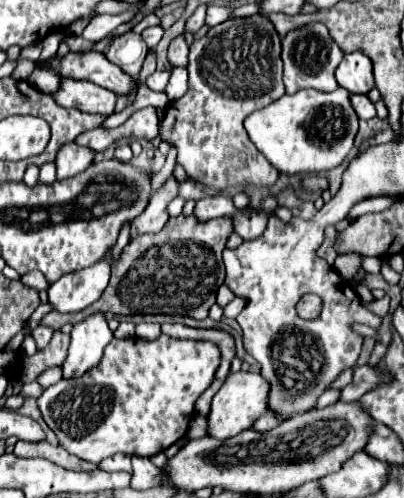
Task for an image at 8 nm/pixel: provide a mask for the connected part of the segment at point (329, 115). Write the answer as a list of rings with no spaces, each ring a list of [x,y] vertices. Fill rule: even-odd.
[[[336,88],[334,92],[318,92],[318,90],[300,90],[296,94],[284,94],[270,106],[252,112],[244,128],[258,148],[260,154],[280,172],[280,174],[308,174],[308,172],[326,172],[336,168],[350,152],[354,144],[354,136],[358,130],[358,116],[350,106],[350,94],[344,88]]]

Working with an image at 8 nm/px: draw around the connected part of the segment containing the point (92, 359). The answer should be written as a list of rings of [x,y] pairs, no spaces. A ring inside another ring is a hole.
[[[100,312],[84,318],[84,322],[74,324],[72,342],[64,360],[64,378],[74,378],[94,368],[112,338],[114,332],[108,328],[106,316]]]

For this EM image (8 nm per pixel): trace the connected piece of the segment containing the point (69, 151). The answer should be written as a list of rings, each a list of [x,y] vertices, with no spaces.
[[[64,144],[56,156],[56,166],[58,166],[58,180],[60,178],[70,178],[76,176],[80,172],[84,172],[92,160],[94,160],[96,152],[88,150],[86,146],[78,146],[78,144]]]

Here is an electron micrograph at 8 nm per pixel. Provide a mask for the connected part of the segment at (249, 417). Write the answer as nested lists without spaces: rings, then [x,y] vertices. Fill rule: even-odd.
[[[242,370],[228,374],[224,386],[212,400],[212,408],[208,414],[208,434],[218,440],[226,440],[250,428],[254,420],[258,420],[262,414],[268,412],[268,394],[270,394],[270,382],[262,378],[262,374]]]

